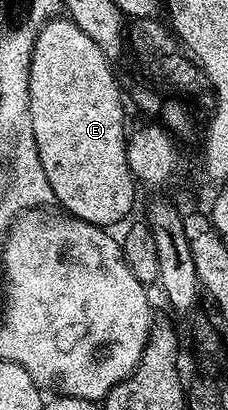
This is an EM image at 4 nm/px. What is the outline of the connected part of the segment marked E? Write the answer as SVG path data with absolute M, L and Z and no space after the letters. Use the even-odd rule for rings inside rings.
M68 18L50 20L44 26L44 30L40 30L40 34L36 38L36 46L32 50L32 62L30 63L32 134L36 134L36 150L40 154L40 166L44 166L44 174L48 174L48 186L52 186L55 201L59 205L62 203L66 207L63 209L69 215L74 216L77 220L83 220L104 229L109 229L110 224L120 223L133 210L134 187L136 187L136 181L134 175L130 172L128 158L126 157L128 127L126 128L126 112L122 109L122 92L118 89L118 80L114 77L110 64L111 61L100 50L100 46L96 46L96 42L92 42L92 38L88 38L88 34L84 34L84 30L80 30L80 26L76 26Z

